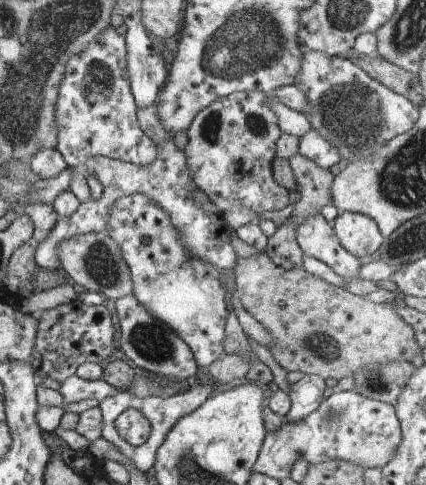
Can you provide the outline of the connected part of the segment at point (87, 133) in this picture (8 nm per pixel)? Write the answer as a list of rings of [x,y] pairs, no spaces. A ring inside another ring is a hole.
[[[108,27],[94,38],[87,48],[76,55],[70,55],[66,62],[63,80],[59,85],[55,118],[58,130],[56,149],[61,153],[69,168],[84,168],[87,159],[107,157],[126,163],[147,166],[156,159],[156,144],[140,127],[138,106],[134,99],[127,64],[125,37],[114,27]]]

